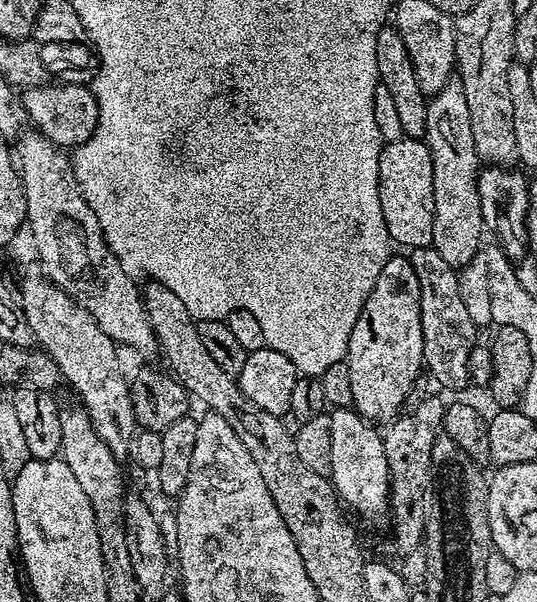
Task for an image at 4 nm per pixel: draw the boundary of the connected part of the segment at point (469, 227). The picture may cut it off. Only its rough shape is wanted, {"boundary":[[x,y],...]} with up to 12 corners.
{"boundary":[[459,76],[428,98],[431,248],[459,271],[486,229]]}

